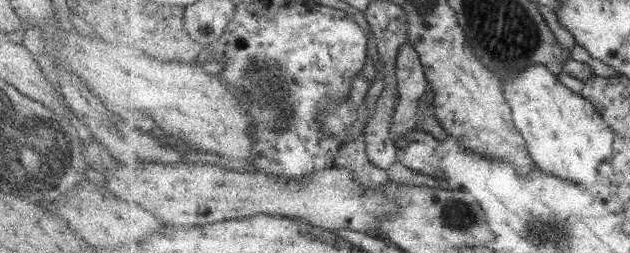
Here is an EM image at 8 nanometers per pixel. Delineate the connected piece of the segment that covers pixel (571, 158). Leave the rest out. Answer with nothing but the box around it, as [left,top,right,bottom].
[502,64,614,181]

